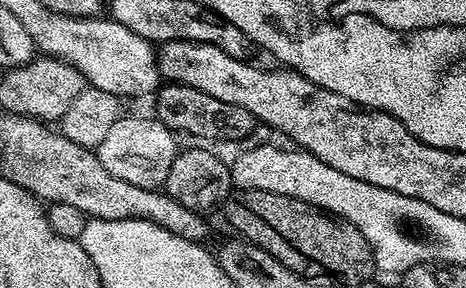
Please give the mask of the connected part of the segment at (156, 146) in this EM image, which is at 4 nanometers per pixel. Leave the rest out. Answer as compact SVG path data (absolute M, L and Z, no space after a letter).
M121 115L94 151L102 166L106 166L114 178L122 178L122 182L131 182L134 186L159 189L170 174L170 162L174 162L176 157L177 137L162 121L148 116Z

